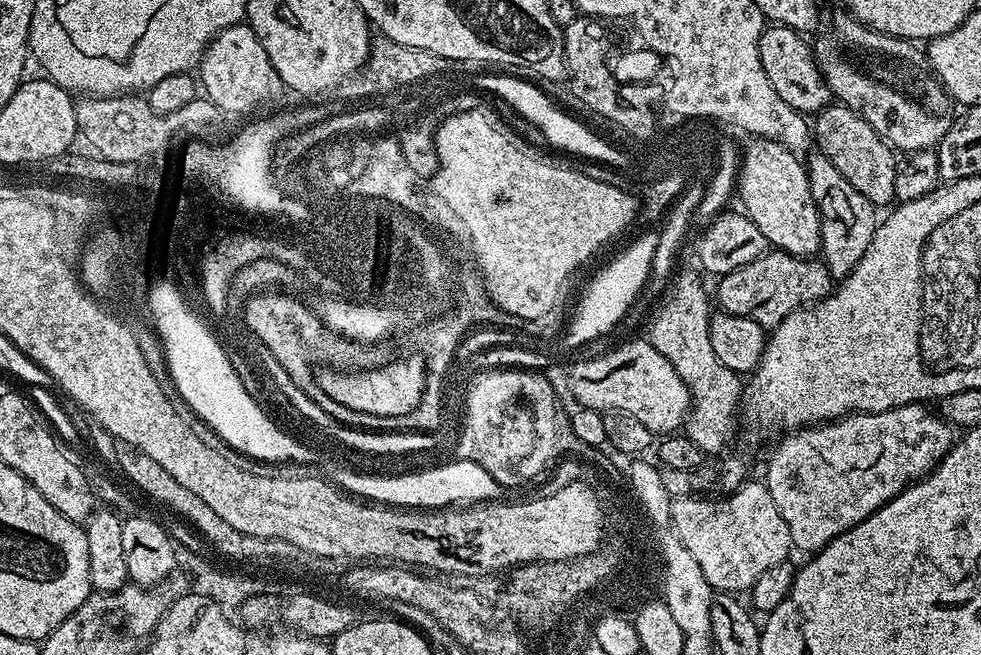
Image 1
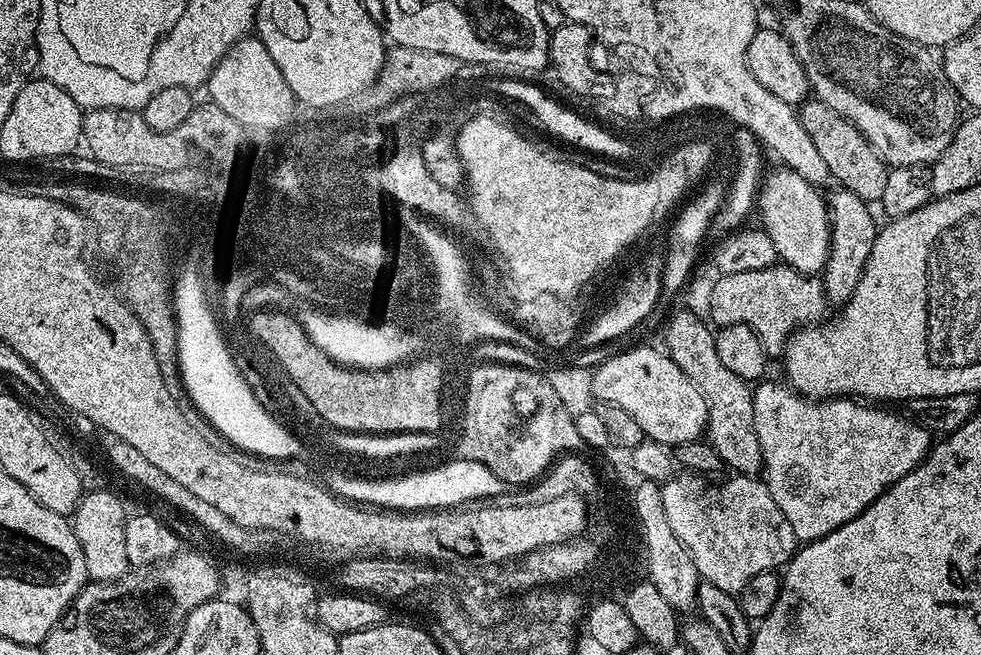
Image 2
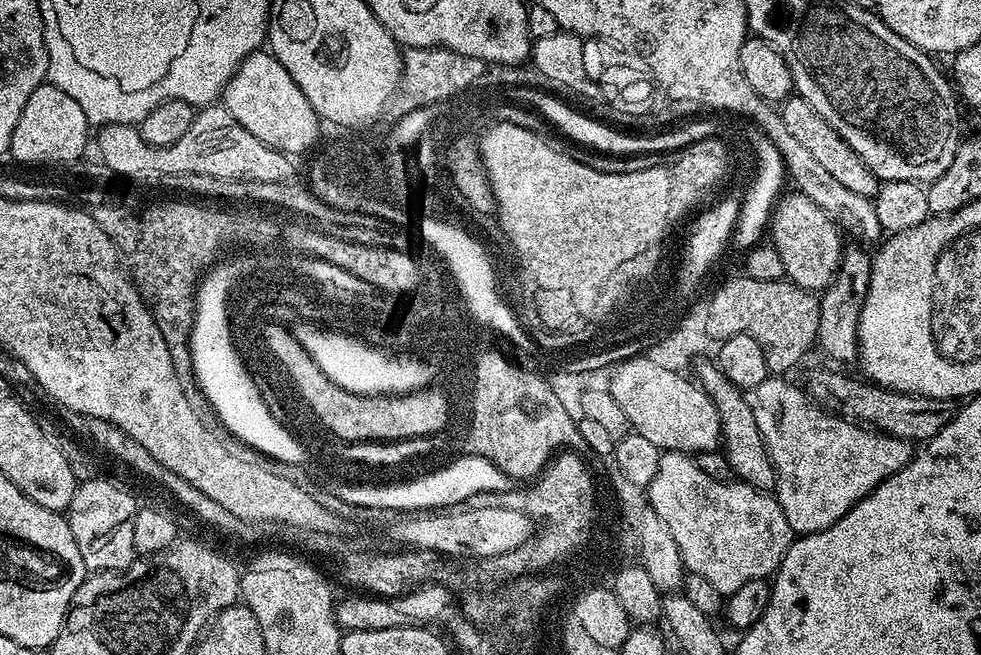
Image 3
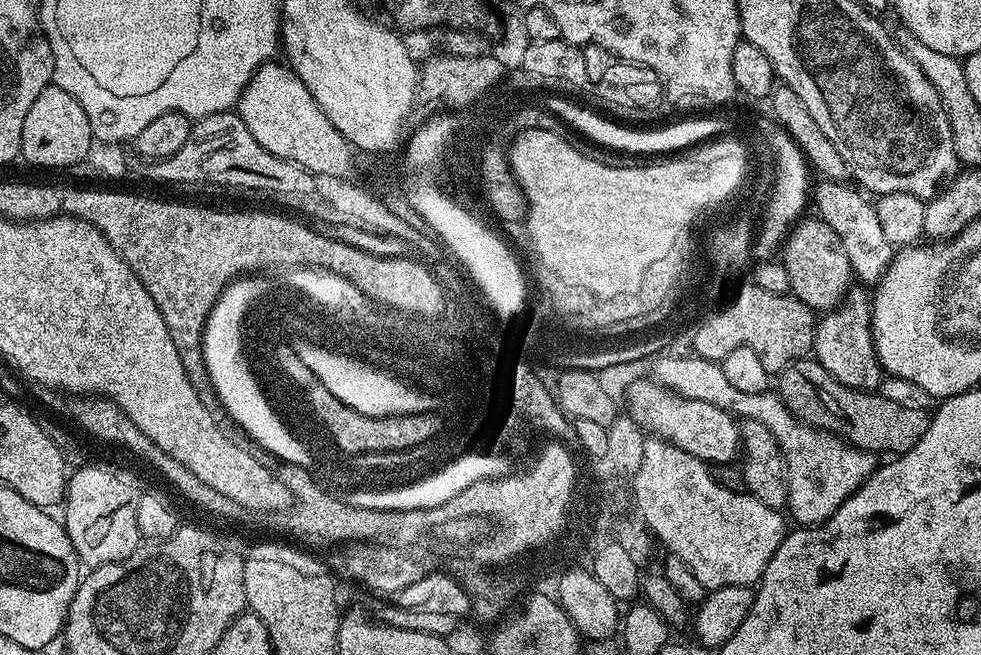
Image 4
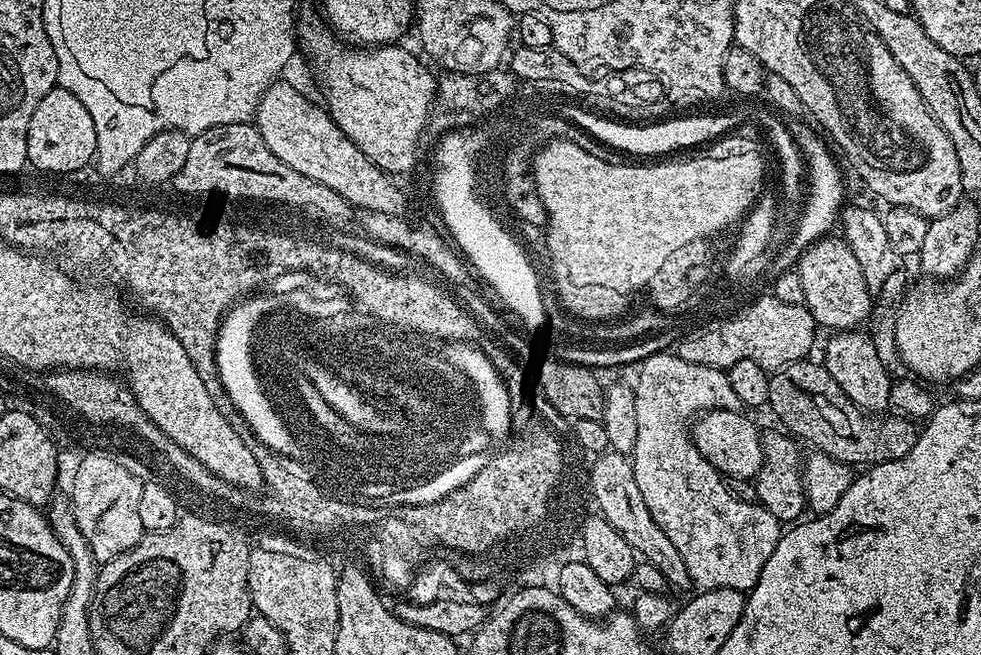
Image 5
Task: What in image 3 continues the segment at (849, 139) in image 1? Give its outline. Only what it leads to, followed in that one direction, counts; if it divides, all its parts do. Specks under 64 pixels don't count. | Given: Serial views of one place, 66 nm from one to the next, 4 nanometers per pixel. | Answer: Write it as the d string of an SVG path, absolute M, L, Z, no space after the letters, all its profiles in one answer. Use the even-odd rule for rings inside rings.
M793 94L779 105L778 111L782 120L786 122L786 130L790 130L790 134L794 134L794 138L798 138L798 142L802 142L806 150L810 150L810 154L830 173L830 178L842 182L842 186L846 186L846 190L854 190L854 194L875 197L881 181L876 179L866 162L862 162L862 158L837 134L834 126L830 126L830 122L826 122L826 118L822 118L822 114L814 110L814 106L810 106L810 102Z

